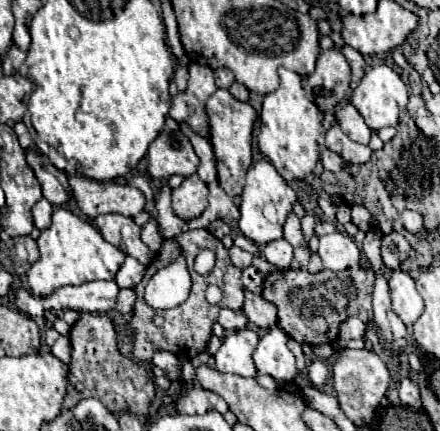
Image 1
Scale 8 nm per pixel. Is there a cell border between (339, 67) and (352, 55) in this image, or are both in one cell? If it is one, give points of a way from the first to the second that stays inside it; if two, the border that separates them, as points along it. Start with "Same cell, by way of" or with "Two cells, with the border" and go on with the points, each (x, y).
Two cells, with the border (338, 47), (339, 52), (343, 53), (352, 70), (350, 88), (347, 90), (345, 101)

